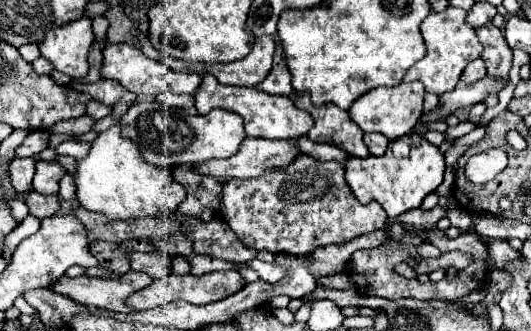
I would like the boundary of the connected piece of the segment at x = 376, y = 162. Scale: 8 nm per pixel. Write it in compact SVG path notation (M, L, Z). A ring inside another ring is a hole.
M411 133L405 139L409 143L409 155L403 159L397 159L391 153L391 149L387 149L385 155L381 157L373 157L373 155L365 159L353 157L345 163L345 177L355 197L361 203L377 201L391 219L403 215L409 209L421 207L421 201L441 185L445 175L445 157L437 145L429 143L425 137L415 133Z

